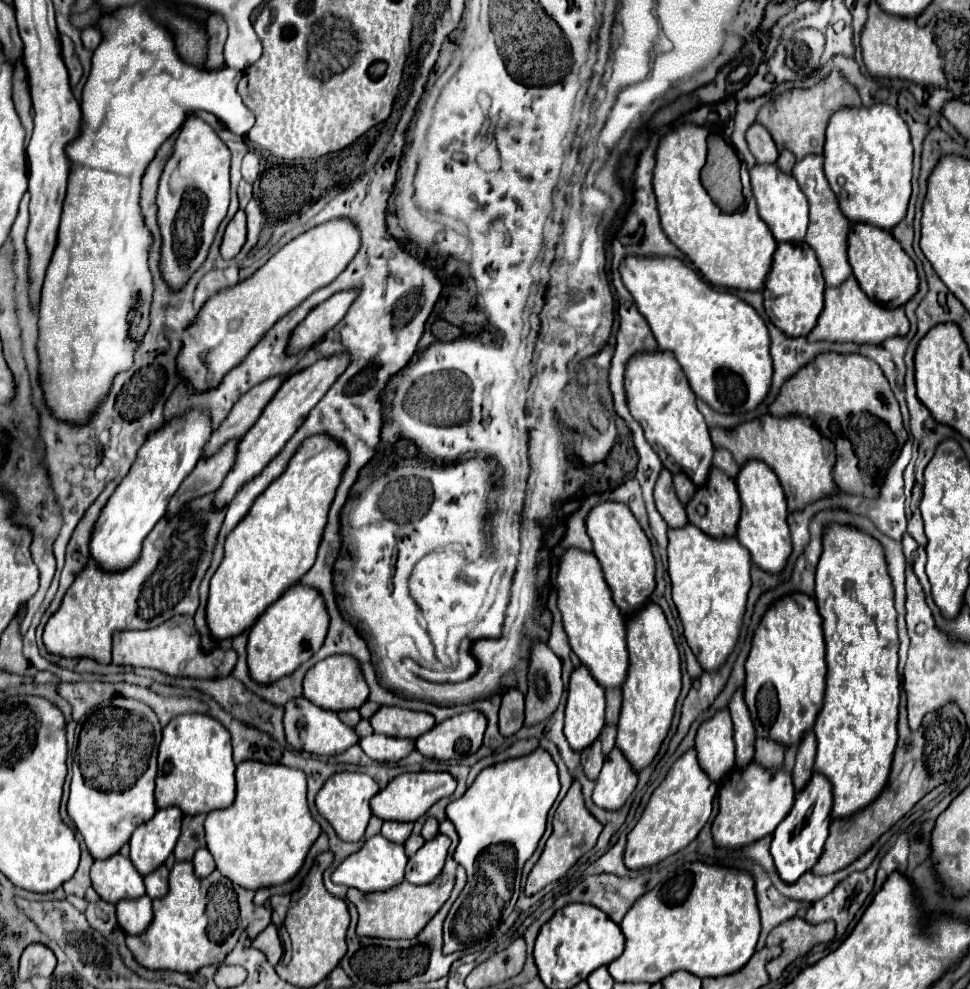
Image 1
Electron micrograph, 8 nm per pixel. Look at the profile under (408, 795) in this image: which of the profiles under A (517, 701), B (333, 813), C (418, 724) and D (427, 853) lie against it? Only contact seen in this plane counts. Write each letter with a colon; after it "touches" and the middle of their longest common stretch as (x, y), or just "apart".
A: apart
B: touches (369, 802)
C: apart
D: apart

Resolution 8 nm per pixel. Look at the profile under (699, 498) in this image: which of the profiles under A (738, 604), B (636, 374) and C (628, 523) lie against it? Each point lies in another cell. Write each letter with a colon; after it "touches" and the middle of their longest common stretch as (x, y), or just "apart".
A: touches (708, 533)
B: touches (706, 477)
C: apart

